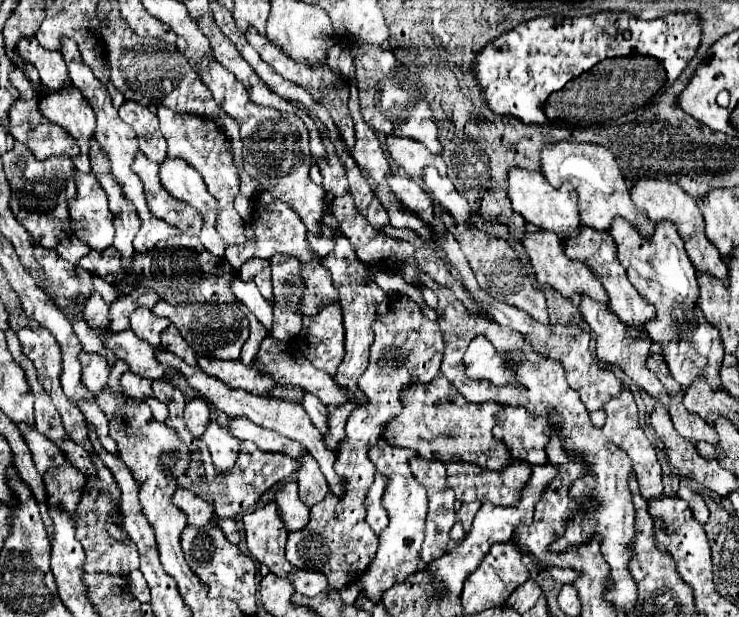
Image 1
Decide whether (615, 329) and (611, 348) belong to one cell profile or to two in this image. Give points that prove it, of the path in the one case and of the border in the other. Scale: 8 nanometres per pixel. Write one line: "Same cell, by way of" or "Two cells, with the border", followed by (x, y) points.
Same cell, by way of (616, 338)

